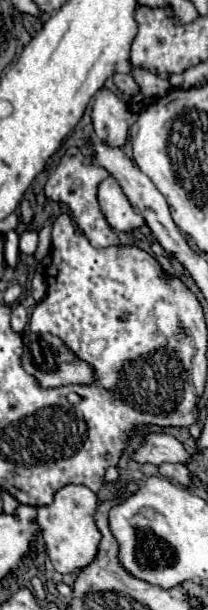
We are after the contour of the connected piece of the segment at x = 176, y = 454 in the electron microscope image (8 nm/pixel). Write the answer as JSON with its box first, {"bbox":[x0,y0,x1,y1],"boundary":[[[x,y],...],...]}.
{"bbox":[133,433,191,465],"boundary":[[[147,433],[143,435],[139,449],[133,453],[133,459],[137,463],[151,463],[151,465],[161,465],[165,461],[185,465],[191,457],[175,437],[165,433]]]}

